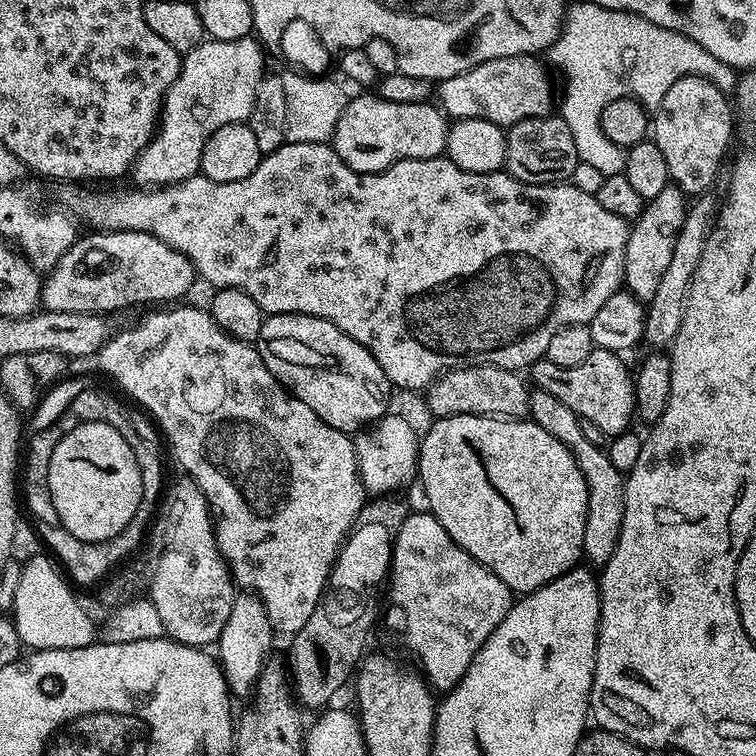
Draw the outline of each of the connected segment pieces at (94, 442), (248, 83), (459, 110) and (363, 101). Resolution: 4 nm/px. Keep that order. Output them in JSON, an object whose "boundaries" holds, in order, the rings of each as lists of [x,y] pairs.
{"boundaries":[[[[88,420],[85,424],[74,426],[54,446],[54,454],[50,454],[50,498],[54,498],[54,510],[60,527],[70,530],[74,538],[82,538],[91,544],[114,538],[134,518],[142,500],[142,474],[138,470],[138,458],[134,458],[134,450],[126,443],[126,438],[114,430],[106,422]]],[[[206,38],[194,50],[183,53],[180,61],[178,78],[170,86],[164,96],[160,109],[158,127],[151,142],[142,150],[135,164],[130,169],[135,183],[140,186],[163,186],[165,184],[180,184],[186,178],[200,172],[200,155],[204,152],[206,142],[214,130],[227,124],[238,124],[247,121],[254,110],[255,92],[260,80],[266,75],[264,69],[265,49],[259,40],[214,40]]],[[[532,54],[494,58],[462,74],[454,74],[454,78],[441,80],[438,84],[439,107],[456,120],[482,118],[486,122],[500,125],[505,130],[526,118],[547,116],[554,108],[552,80],[548,77],[549,69],[536,60],[539,59]]],[[[379,94],[360,95],[364,96],[353,95],[347,101],[330,139],[332,149],[350,170],[381,173],[403,160],[445,155],[450,120],[435,103],[408,104],[384,100]]]]}

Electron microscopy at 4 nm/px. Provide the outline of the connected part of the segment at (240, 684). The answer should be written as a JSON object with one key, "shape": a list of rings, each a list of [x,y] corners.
{"shape":[[[241,591],[237,594],[230,606],[230,618],[226,618],[226,626],[222,626],[218,641],[220,669],[224,672],[229,693],[233,697],[248,698],[253,695],[264,665],[273,655],[272,636],[274,629],[266,614],[266,606],[262,606],[260,599],[250,592]]]}

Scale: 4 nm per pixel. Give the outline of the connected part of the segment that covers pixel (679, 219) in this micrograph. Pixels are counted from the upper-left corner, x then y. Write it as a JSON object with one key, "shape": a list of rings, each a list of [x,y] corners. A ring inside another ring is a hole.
{"shape":[[[670,186],[658,194],[658,198],[647,201],[642,214],[628,229],[628,241],[624,251],[623,287],[637,300],[647,302],[654,298],[654,290],[662,283],[670,258],[674,255],[674,245],[678,243],[678,230],[686,218],[689,205],[679,188]]]}

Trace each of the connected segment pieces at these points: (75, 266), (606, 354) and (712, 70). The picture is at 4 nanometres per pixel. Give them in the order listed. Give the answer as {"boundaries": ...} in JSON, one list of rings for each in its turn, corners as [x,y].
{"boundaries":[[[[92,230],[87,233],[89,236],[81,235],[70,246],[70,250],[66,250],[66,254],[62,254],[62,258],[54,265],[53,268],[43,277],[40,285],[40,303],[49,312],[73,312],[74,314],[86,314],[87,312],[99,312],[101,314],[113,314],[119,308],[132,308],[135,304],[152,304],[148,306],[160,306],[163,300],[172,300],[168,302],[180,302],[184,295],[192,288],[192,283],[197,283],[198,277],[196,267],[190,262],[190,258],[186,258],[186,254],[182,254],[178,250],[174,250],[170,246],[166,246],[166,242],[162,242],[154,236],[152,232],[101,232]]],[[[593,347],[590,358],[582,366],[559,368],[547,358],[537,360],[530,369],[531,383],[546,394],[554,394],[563,404],[570,406],[580,420],[589,420],[611,438],[629,431],[636,411],[636,386],[633,373],[624,365],[625,357],[619,352]]],[[[591,2],[576,4],[573,8],[571,5],[567,9],[564,29],[546,50],[547,56],[547,63],[553,69],[556,67],[568,83],[564,97],[558,100],[558,115],[564,119],[566,126],[570,126],[570,134],[574,134],[574,146],[578,146],[580,162],[602,170],[604,177],[614,172],[608,156],[619,157],[622,149],[602,134],[600,115],[607,104],[614,102],[614,98],[633,95],[637,91],[636,80],[644,76],[648,83],[646,104],[649,109],[655,110],[662,102],[662,94],[666,94],[678,78],[701,76],[714,82],[714,86],[726,94],[735,89],[738,79],[737,69],[726,66],[726,62],[718,62],[718,58],[702,50],[698,42],[674,30],[654,26],[654,22],[633,12],[610,10],[606,6],[594,6]]]]}

